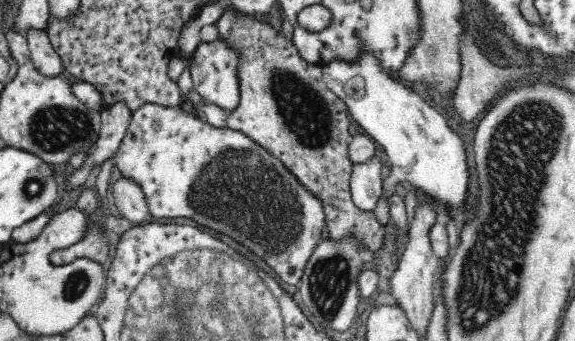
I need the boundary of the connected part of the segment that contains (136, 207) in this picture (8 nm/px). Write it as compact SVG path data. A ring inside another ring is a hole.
M120 178L112 185L115 205L121 217L126 217L130 223L142 226L152 219L142 190L130 180Z

